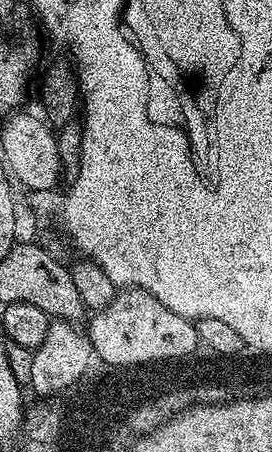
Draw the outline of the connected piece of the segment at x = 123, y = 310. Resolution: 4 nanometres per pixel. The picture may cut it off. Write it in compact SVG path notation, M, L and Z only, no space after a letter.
M134 288L116 293L115 298L103 310L90 315L89 337L94 357L108 362L108 367L147 366L150 362L167 362L170 358L183 358L200 349L199 334L195 322L183 318L177 312L167 310L157 296L147 290Z

